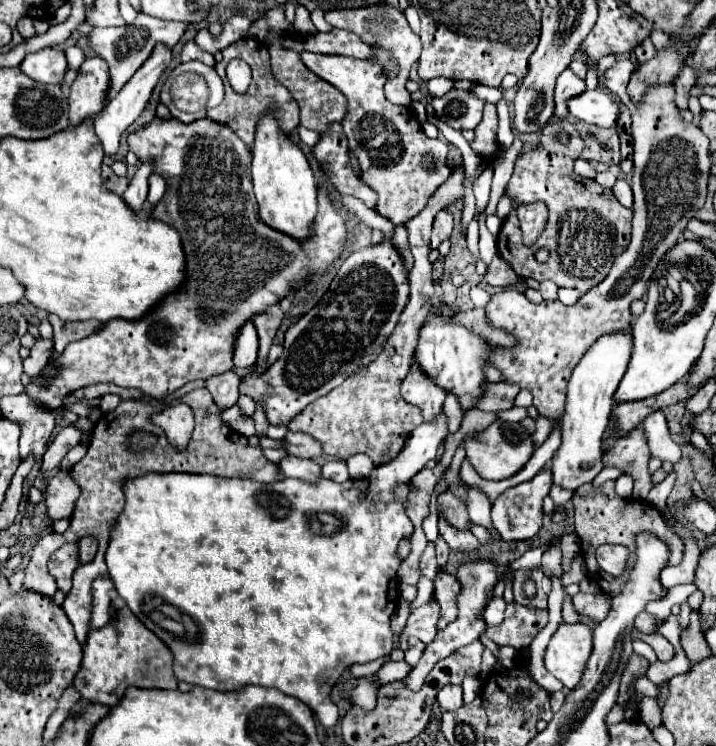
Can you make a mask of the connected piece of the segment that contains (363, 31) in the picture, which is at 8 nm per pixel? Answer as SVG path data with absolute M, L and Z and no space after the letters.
M378 2L376 6L366 6L366 8L346 8L346 10L336 10L336 12L326 12L326 20L336 28L344 28L358 34L366 44L374 48L384 48L386 52L390 52L400 62L404 76L408 74L410 66L420 58L422 44L420 44L418 34L412 32L404 12L390 6L388 2Z

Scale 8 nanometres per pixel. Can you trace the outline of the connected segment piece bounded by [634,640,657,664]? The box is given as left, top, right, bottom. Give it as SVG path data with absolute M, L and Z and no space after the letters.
M634 640L634 652L644 656L650 661L650 664L657 661L657 656L653 648L642 640Z

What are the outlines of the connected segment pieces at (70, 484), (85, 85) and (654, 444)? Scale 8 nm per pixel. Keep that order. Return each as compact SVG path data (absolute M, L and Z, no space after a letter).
M60 470L54 478L50 478L50 482L46 486L44 504L46 504L48 516L52 520L70 518L78 494L80 494L80 490L74 484L74 480L70 478L70 474L66 470Z
M98 56L86 58L78 70L78 78L74 80L68 96L70 106L70 124L76 126L88 114L94 114L102 108L108 90L108 74L106 62Z
M660 410L652 412L646 420L642 420L642 430L652 458L660 458L662 462L670 462L670 464L678 464L682 460L681 448L672 440L666 418Z

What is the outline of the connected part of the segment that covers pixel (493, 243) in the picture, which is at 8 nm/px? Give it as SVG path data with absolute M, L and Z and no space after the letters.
M486 216L479 218L479 252L482 261L488 266L492 258L497 254L497 238L494 237L487 229L485 224Z

